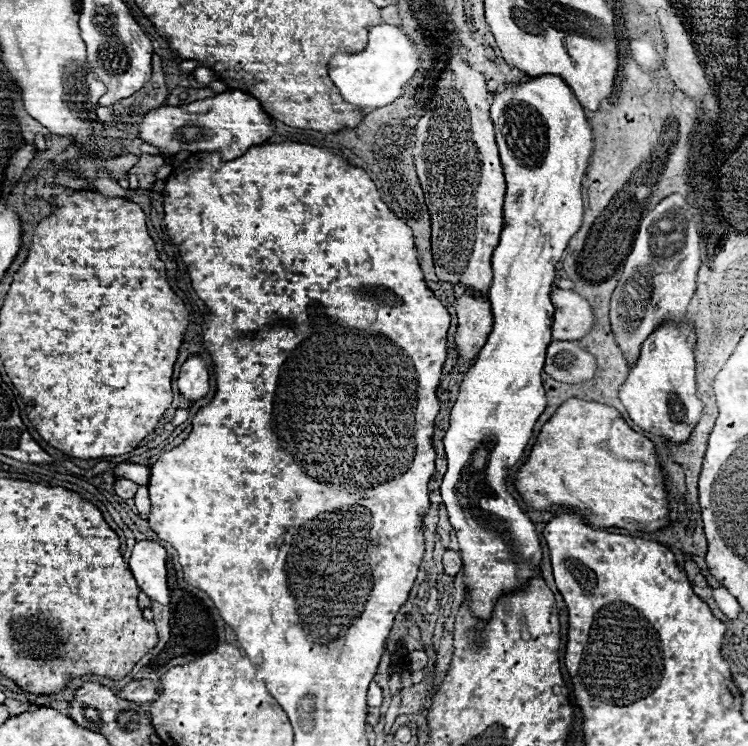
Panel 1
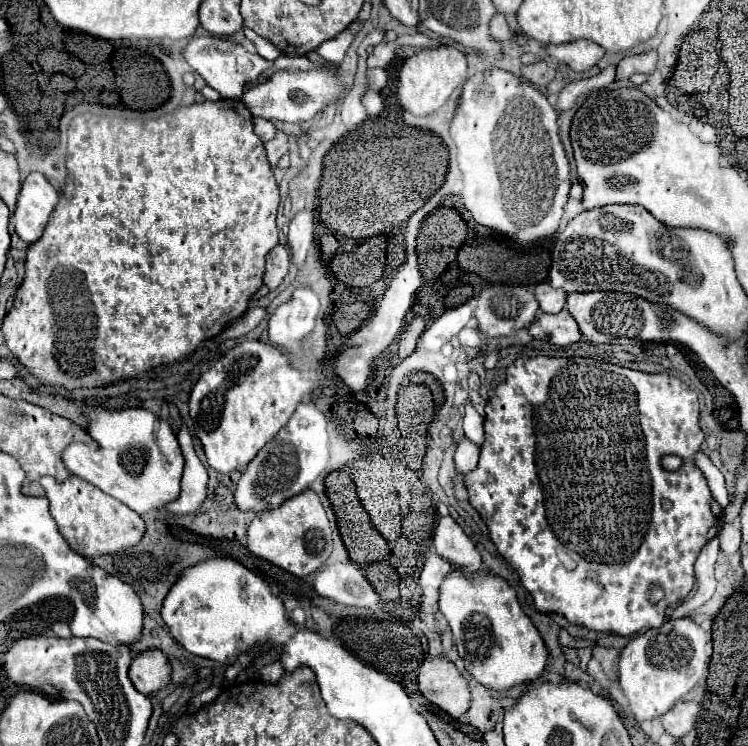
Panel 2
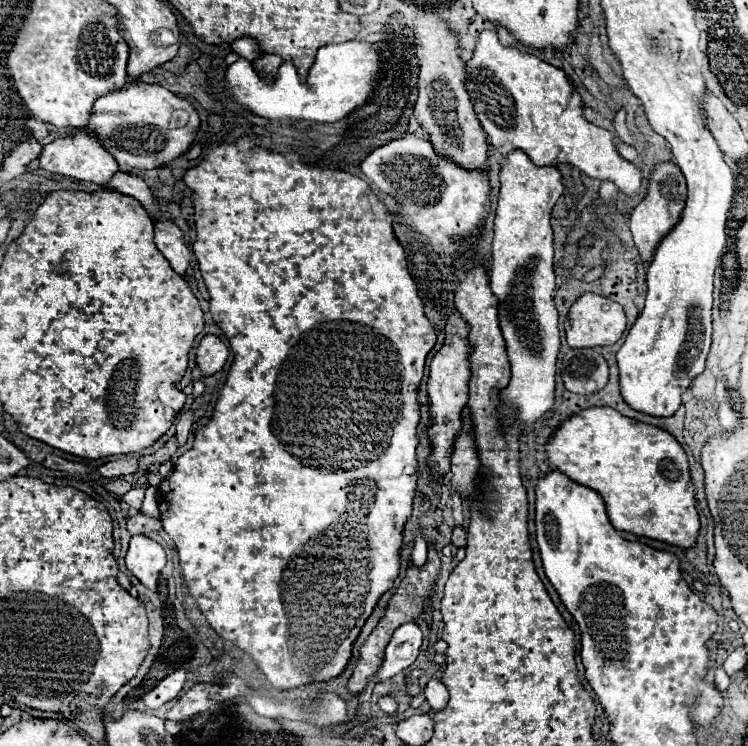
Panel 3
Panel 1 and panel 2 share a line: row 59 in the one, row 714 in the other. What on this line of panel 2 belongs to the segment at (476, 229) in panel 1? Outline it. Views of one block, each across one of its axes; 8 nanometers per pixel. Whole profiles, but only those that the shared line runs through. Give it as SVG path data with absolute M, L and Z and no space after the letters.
M442 656L426 660L420 666L418 688L426 700L442 708L452 718L460 718L470 708L468 682L456 666Z

